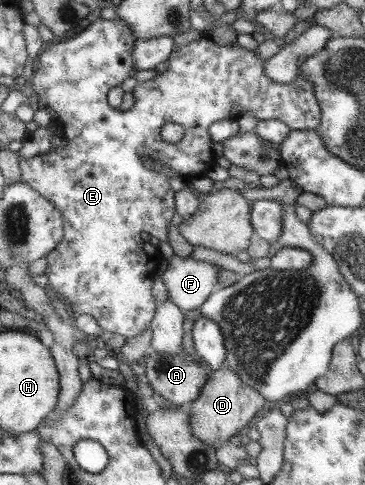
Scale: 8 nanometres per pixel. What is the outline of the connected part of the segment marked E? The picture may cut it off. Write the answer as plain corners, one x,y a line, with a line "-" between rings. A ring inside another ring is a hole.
97,19
90,26
84,29
81,33
66,41
53,44
52,47
46,49
36,60
36,69
31,79
32,89
37,92
39,100
43,100
46,106
52,108
57,112
57,123
61,126
62,135
60,140
57,140
57,145
51,147
47,152
23,159
19,161
20,180
28,184
33,190
36,190
41,196
50,200
58,212
61,212
64,221
64,236
61,242
57,244
57,248
47,256
47,268
44,275
49,279
47,290
65,301
70,313
75,317
80,314
89,314
97,320
99,326
103,331
115,332
115,334
122,334
126,338
137,336
150,328
150,322
154,319
156,308
159,303
153,297
152,287
153,280
156,277
157,269
163,259
158,248
158,244
169,243
169,227
172,223
173,214
177,212
181,217
187,218
193,215
199,209
200,202
195,194
191,193
191,187
180,190
176,193
171,193
168,178
160,172
153,172
144,167
143,157
151,157
156,163
168,166
171,170
177,171
179,174
185,175
188,178
196,178
203,174
207,174
214,164
215,154
212,153
210,134
208,131
209,125
219,120
230,120
240,117
243,113
251,113
256,116
258,120
280,120
289,126
290,130
304,131
316,130
320,125
321,109
319,108
316,96
313,92
312,84
300,76
300,73
294,72
294,81
287,84
277,84
268,79
268,75
264,70
266,60
262,61
256,53
256,50
250,51
240,47
237,43
235,45
222,46
218,45
208,37
201,37
199,40
194,40
189,44
175,44
173,52
170,54
169,67
154,78
147,81
139,81
132,90
135,98
134,105
126,110
120,111
118,108
113,108
108,104
108,92
114,86
120,86
126,78
129,78
133,73
137,72
134,68
134,47
136,46
136,38
133,36
132,30
129,29
129,24
115,20
-
175,123
180,124
185,128
185,136
177,142
177,144
167,144
161,138
161,129
164,124
-
146,232
151,234
152,242
145,242
141,238
141,233

